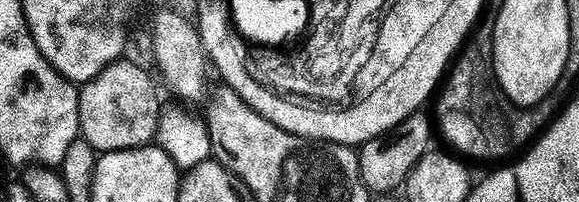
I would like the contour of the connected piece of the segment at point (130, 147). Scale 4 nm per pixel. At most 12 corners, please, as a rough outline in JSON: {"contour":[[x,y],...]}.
{"contour":[[112,63],[80,93],[97,153],[156,143],[162,102],[136,63]]}

